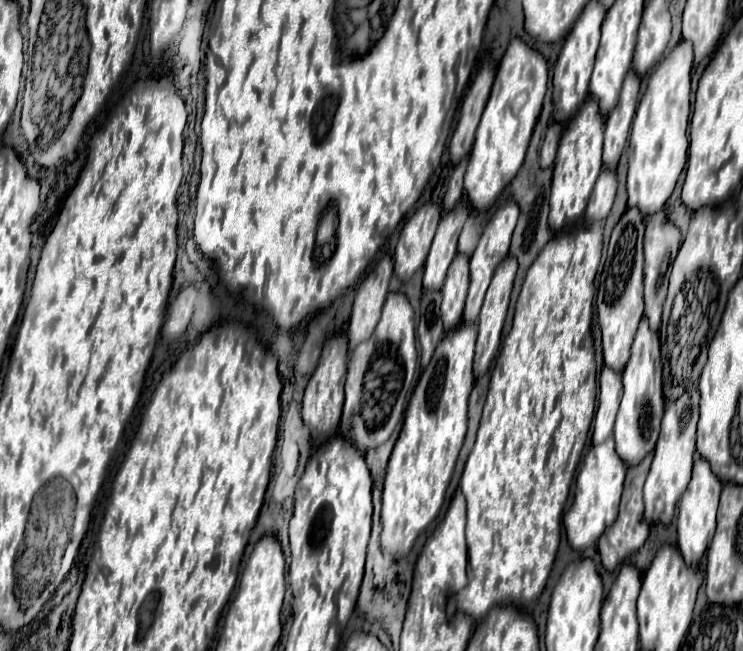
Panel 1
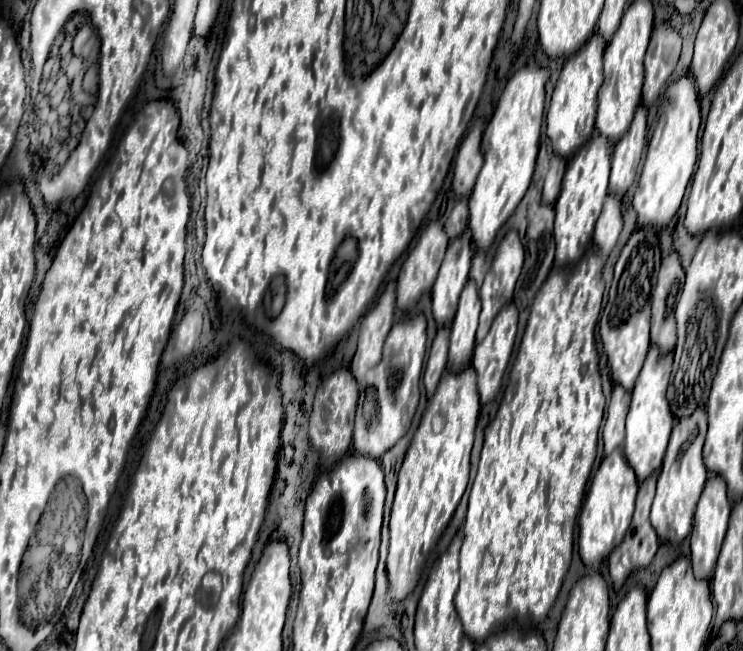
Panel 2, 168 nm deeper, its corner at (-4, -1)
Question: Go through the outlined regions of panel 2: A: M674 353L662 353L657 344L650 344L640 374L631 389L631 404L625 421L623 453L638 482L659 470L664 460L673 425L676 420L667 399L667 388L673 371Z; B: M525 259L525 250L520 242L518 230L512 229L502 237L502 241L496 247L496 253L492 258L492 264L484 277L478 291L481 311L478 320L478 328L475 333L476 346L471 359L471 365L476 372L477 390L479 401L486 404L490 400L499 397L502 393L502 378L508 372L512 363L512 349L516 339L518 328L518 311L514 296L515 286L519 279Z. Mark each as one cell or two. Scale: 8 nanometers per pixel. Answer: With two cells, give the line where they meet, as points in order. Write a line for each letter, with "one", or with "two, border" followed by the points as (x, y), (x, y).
A: one
B: two, border (513, 299), (498, 312), (488, 327), (486, 334), (477, 344)

